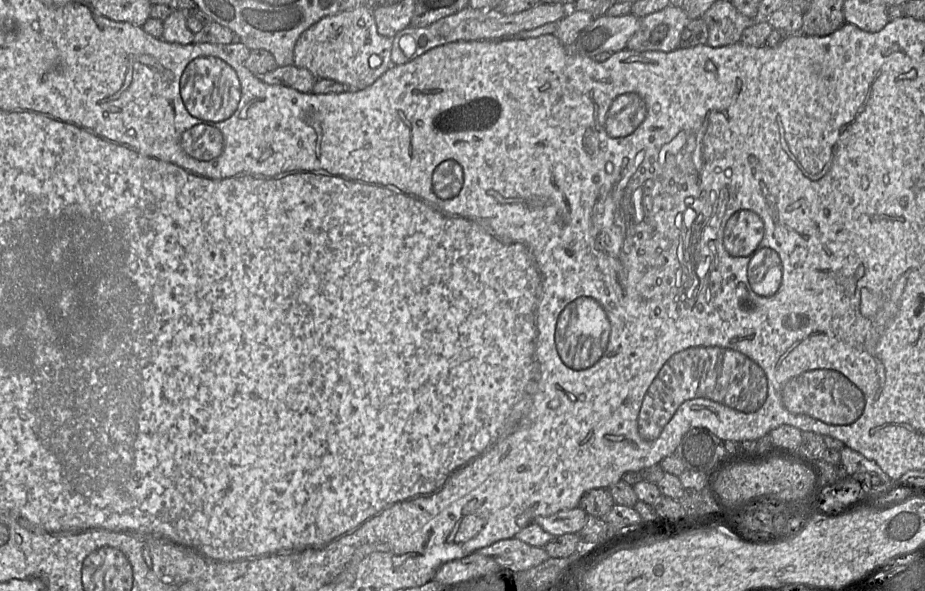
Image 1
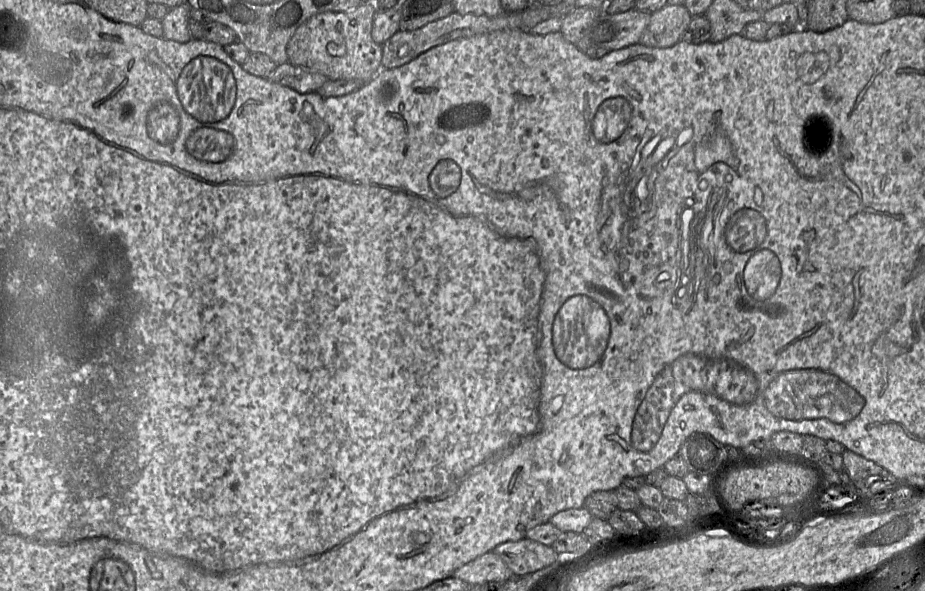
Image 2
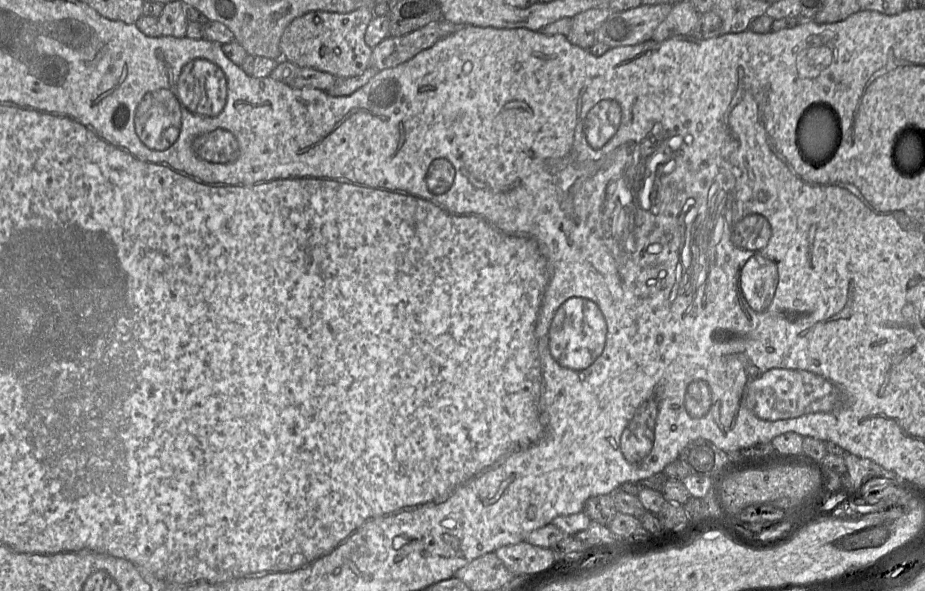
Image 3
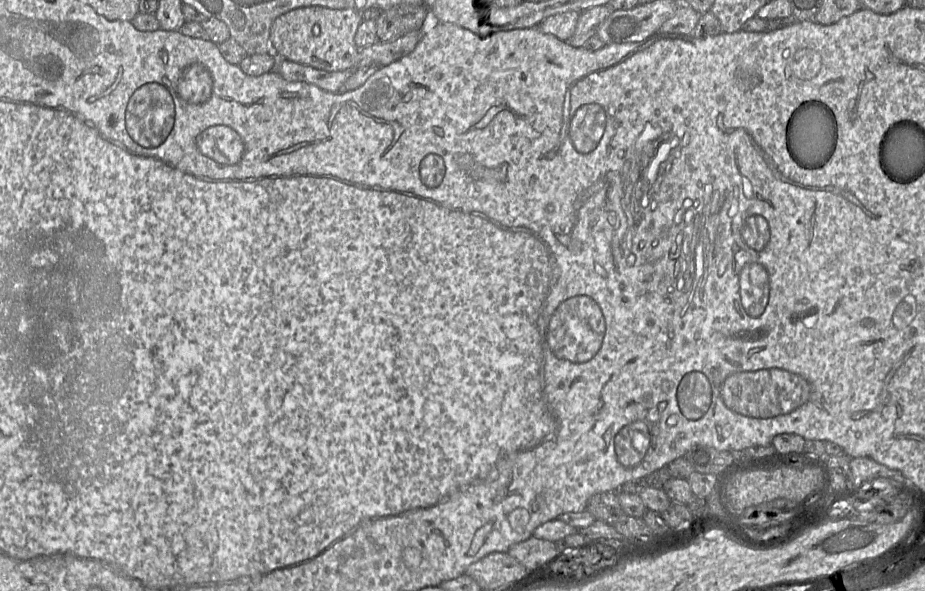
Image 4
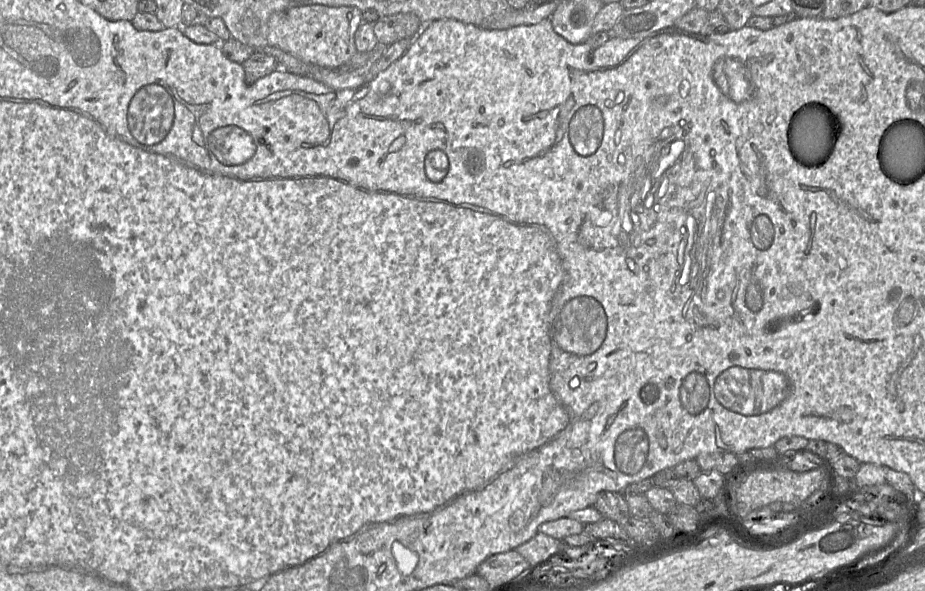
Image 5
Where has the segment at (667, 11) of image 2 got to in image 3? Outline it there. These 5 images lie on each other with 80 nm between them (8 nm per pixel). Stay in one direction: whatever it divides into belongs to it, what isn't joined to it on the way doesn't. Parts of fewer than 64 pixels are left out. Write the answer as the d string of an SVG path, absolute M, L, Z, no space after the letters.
M690 1L673 4L668 16L654 30L651 39L663 41L673 36L690 36L699 16L700 13Z

